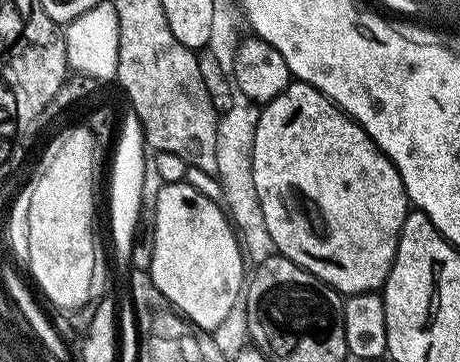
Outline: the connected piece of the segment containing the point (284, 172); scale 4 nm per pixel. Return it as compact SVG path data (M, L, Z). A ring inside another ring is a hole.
M295 80L283 93L276 95L276 99L267 101L261 106L252 147L252 183L256 183L260 211L264 211L264 223L268 227L268 235L272 235L272 243L279 254L288 258L292 263L304 267L304 271L316 275L326 285L332 286L337 293L343 295L373 293L385 286L388 275L392 271L400 231L404 227L406 214L411 208L410 199L406 196L406 188L396 167L382 154L382 148L344 110L338 108L316 87Z

